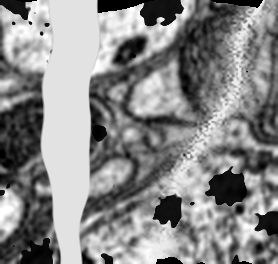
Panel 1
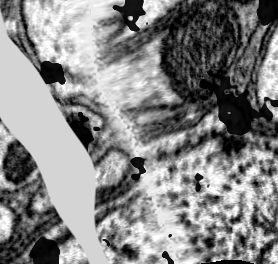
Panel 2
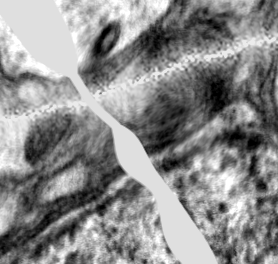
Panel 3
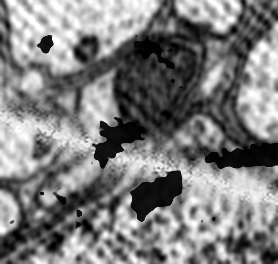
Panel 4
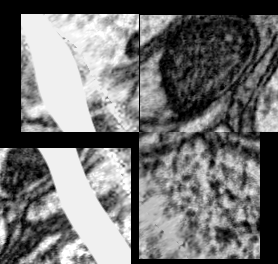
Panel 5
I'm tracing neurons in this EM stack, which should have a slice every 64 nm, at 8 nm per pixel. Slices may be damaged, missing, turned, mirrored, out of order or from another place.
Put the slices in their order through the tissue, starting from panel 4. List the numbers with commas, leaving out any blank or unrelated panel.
4, 3, 2, 5, 1

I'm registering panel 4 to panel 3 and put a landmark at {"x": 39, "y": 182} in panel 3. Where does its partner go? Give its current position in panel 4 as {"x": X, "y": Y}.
{"x": 48, "y": 179}

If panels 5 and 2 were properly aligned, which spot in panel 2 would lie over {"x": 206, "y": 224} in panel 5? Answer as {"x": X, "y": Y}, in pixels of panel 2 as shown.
{"x": 230, "y": 223}

